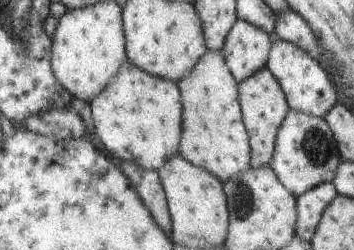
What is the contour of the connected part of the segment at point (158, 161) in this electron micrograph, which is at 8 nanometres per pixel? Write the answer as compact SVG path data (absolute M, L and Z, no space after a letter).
M126 58L120 71L89 106L94 120L94 137L100 137L102 145L113 157L158 171L179 153L182 104L177 83L148 75Z

